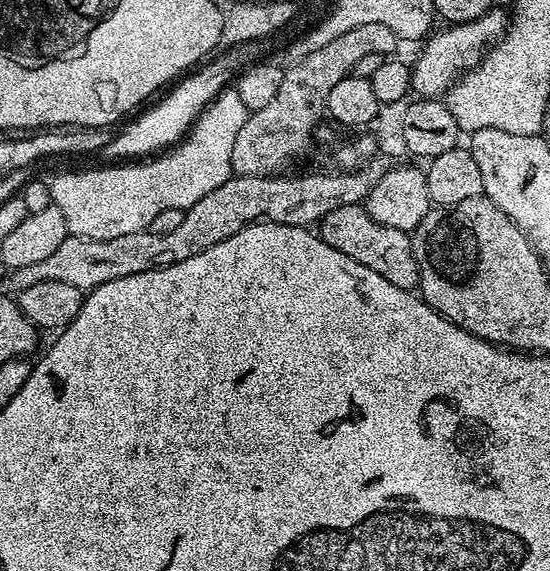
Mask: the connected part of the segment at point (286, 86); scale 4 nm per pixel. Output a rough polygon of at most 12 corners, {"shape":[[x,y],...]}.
{"shape":[[364,23],[283,69],[233,143],[241,177],[284,172],[313,145],[329,91],[401,45]]}

